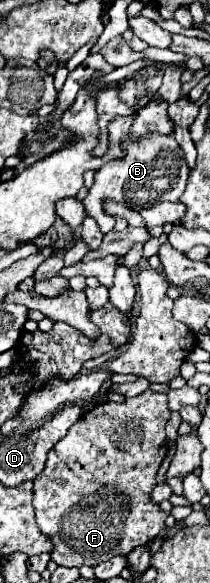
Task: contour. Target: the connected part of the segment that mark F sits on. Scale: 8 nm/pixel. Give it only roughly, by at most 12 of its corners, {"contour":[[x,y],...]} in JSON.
{"contour":[[167,394],[85,412],[33,480],[59,566],[149,544]]}

